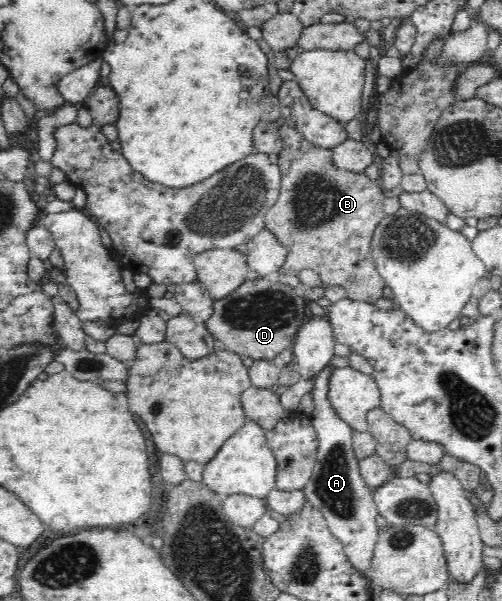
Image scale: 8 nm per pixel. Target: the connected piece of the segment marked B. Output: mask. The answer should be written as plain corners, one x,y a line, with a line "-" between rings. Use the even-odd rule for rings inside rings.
287,123
279,132
283,143
283,151
279,154
281,171
280,194
276,203
268,208
264,215
264,224
286,248
284,261
278,268
281,283
290,286
298,296
305,300
317,301
324,296
328,286
343,287
350,300
372,301
383,298
382,290
386,286
377,270
372,251
374,230
385,218
383,202
385,199
381,182
373,181
365,172
353,172
339,169
333,165
331,149
325,149
309,142
299,131
-
311,269
321,279
319,286
308,286
299,281
299,271

